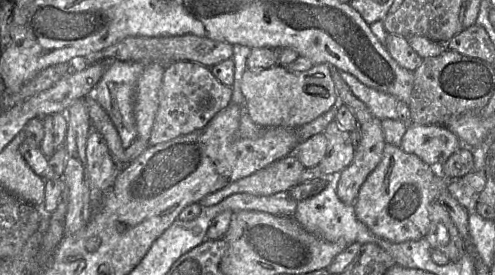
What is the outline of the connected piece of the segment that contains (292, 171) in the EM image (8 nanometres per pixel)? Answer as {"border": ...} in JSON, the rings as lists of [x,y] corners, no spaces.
{"border":[[[290,154],[248,177],[205,196],[198,204],[202,207],[216,205],[238,193],[256,196],[287,194],[294,186],[300,184],[300,177],[304,170],[305,167],[297,157]]]}

